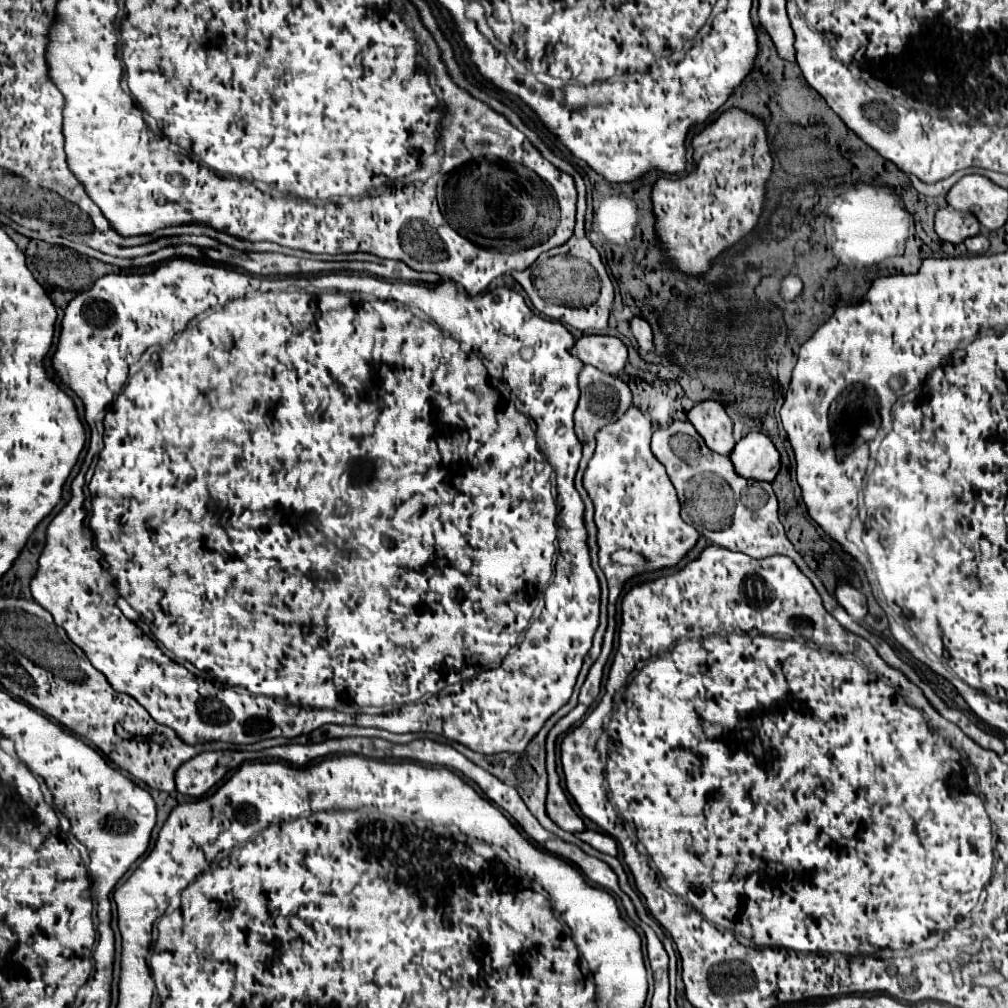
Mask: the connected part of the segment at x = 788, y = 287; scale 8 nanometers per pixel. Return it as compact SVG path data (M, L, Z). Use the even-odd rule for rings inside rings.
M789 273L789 275L783 277L779 293L781 293L781 297L783 297L785 301L793 301L793 299L797 299L797 297L801 295L801 287L803 287L803 281L801 281L797 275Z

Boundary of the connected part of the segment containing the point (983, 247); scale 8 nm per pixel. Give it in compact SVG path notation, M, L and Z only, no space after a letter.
M975 235L975 237L969 237L969 239L965 239L963 241L965 243L965 247L967 247L967 251L969 253L973 253L973 255L985 255L987 253L987 249L989 249L989 239L985 237L985 235Z

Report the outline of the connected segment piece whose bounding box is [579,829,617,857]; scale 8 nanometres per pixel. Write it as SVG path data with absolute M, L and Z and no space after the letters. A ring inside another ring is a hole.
M587 829L587 831L579 833L579 839L585 841L585 843L589 843L593 849L597 849L597 851L601 851L605 855L617 857L617 843L615 843L615 839L611 835L605 835L605 833Z

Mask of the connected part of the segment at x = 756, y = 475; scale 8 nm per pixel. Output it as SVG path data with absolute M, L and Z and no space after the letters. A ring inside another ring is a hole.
M749 433L739 443L735 443L729 459L745 479L757 481L773 481L779 471L779 453L771 439L763 433Z

